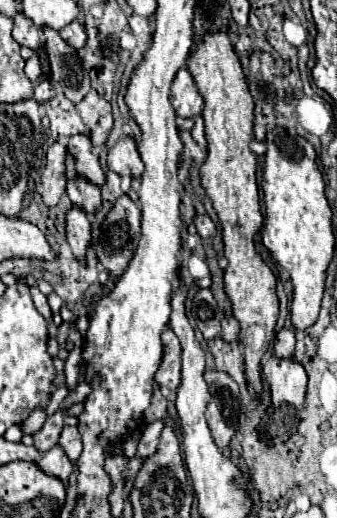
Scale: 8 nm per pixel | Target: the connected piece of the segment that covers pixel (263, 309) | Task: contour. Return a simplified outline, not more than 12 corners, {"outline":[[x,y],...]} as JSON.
{"outline":[[226,31],[204,33],[188,71],[204,99],[202,187],[220,215],[224,289],[246,379],[278,319],[262,227],[254,101]]}

